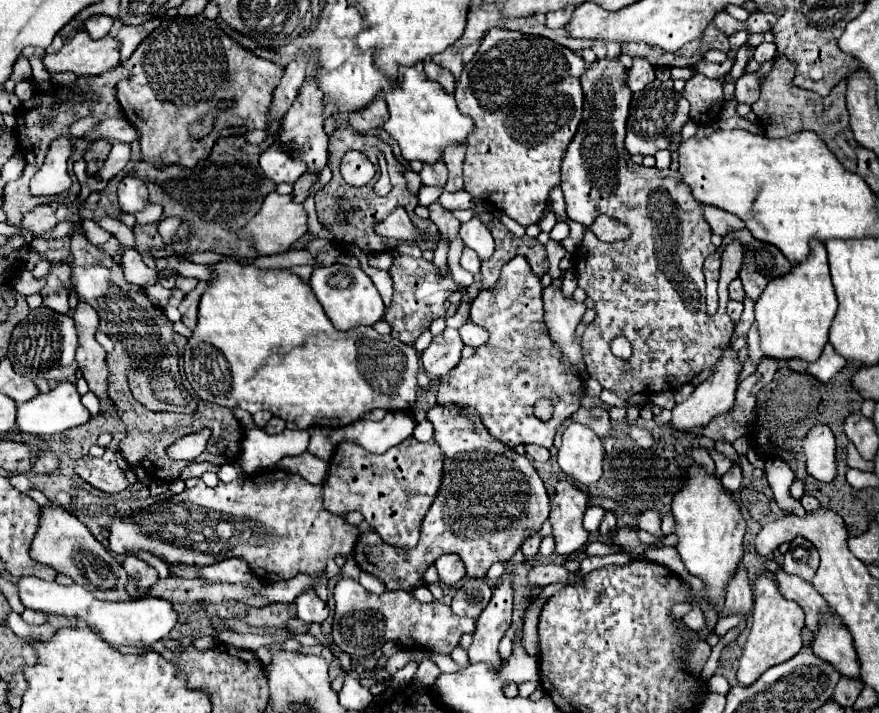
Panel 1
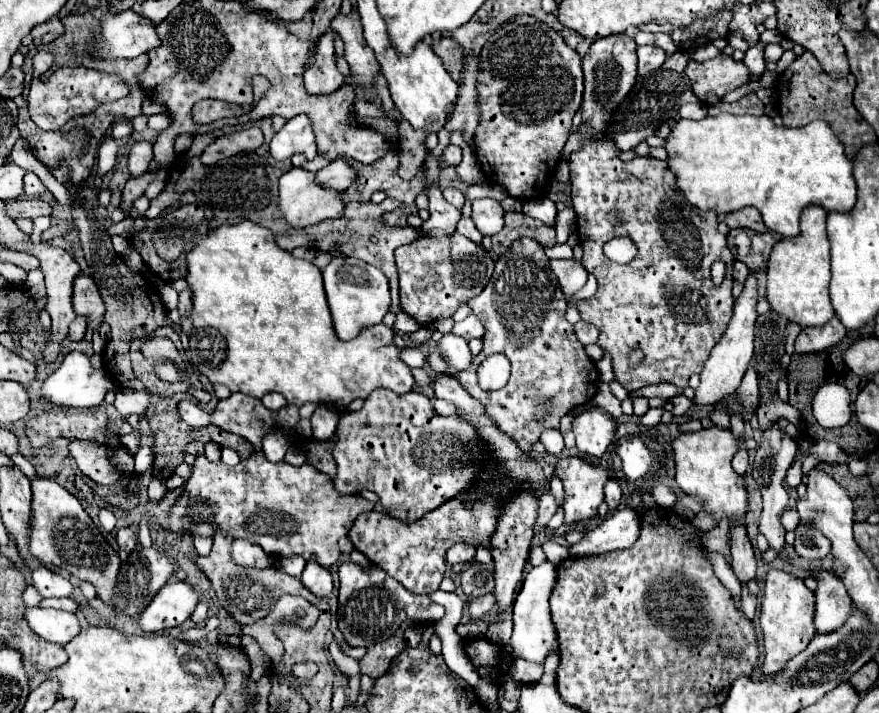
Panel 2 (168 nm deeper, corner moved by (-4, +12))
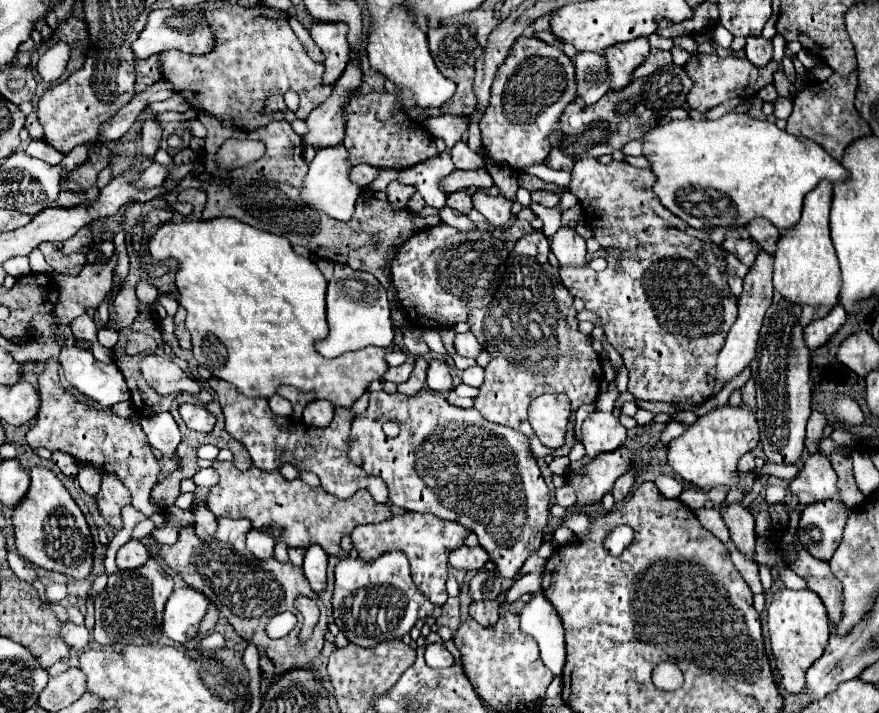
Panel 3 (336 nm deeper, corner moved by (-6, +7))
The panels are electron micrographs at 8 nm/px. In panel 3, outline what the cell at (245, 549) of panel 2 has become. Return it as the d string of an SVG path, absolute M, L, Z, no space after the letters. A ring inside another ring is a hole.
M264 528L264 530L250 530L250 532L248 532L248 538L246 538L246 546L248 546L248 550L250 550L256 558L268 560L268 558L272 558L272 554L274 554L276 540L274 540L274 536L270 536L268 528Z

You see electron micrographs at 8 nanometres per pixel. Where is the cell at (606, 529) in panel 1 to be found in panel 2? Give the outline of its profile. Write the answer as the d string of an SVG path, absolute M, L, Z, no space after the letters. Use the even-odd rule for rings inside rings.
M610 479L604 487L604 501L606 501L610 510L616 509L622 498L622 489L614 479Z

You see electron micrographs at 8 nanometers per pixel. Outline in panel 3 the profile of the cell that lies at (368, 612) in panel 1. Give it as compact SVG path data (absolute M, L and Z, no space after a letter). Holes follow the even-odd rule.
M384 552L374 562L360 558L342 558L334 570L334 594L332 594L332 616L344 636L364 648L372 648L384 640L402 638L408 634L418 618L434 616L440 618L440 606L434 606L410 578L410 568L404 552Z

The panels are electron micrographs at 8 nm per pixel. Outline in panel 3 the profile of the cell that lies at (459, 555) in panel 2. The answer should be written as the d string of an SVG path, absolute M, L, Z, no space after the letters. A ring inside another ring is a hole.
M460 546L450 552L450 566L456 570L480 570L488 560L490 560L488 552L480 546L476 548Z

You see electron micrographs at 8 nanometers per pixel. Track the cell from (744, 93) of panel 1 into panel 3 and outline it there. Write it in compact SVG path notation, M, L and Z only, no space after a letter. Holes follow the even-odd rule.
M746 36L744 52L748 60L756 66L764 66L772 60L772 44L764 36Z

